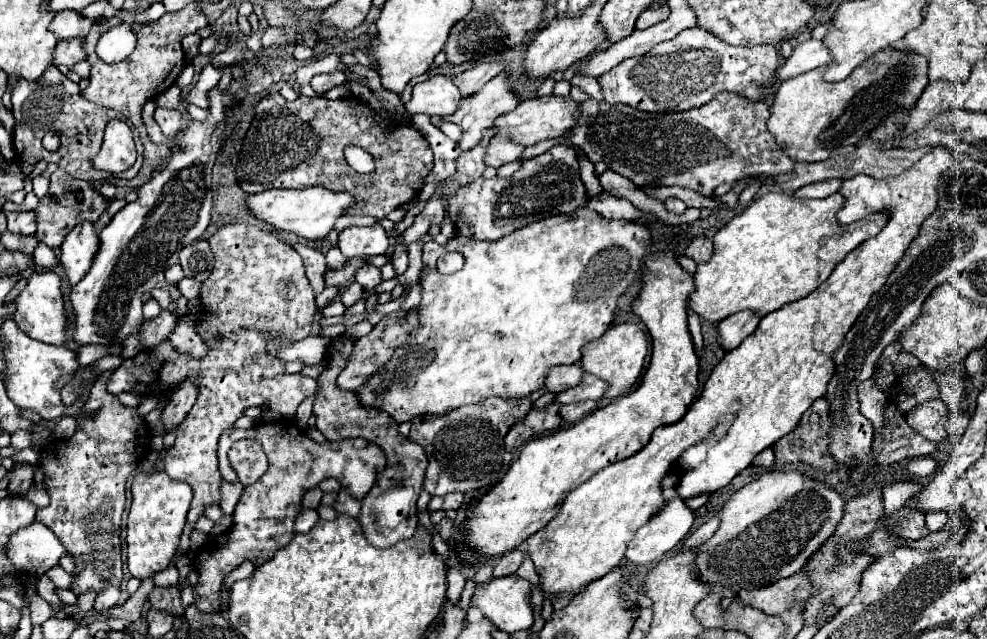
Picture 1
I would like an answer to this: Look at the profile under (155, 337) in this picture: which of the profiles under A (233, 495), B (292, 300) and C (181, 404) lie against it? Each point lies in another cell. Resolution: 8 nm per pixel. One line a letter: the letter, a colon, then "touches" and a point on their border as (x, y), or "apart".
A: apart
B: touches (157, 344)
C: apart

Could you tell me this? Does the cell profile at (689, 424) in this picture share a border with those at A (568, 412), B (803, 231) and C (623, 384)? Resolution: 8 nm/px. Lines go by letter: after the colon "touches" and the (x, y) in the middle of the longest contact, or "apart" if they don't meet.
A: apart
B: touches (846, 255)
C: apart

